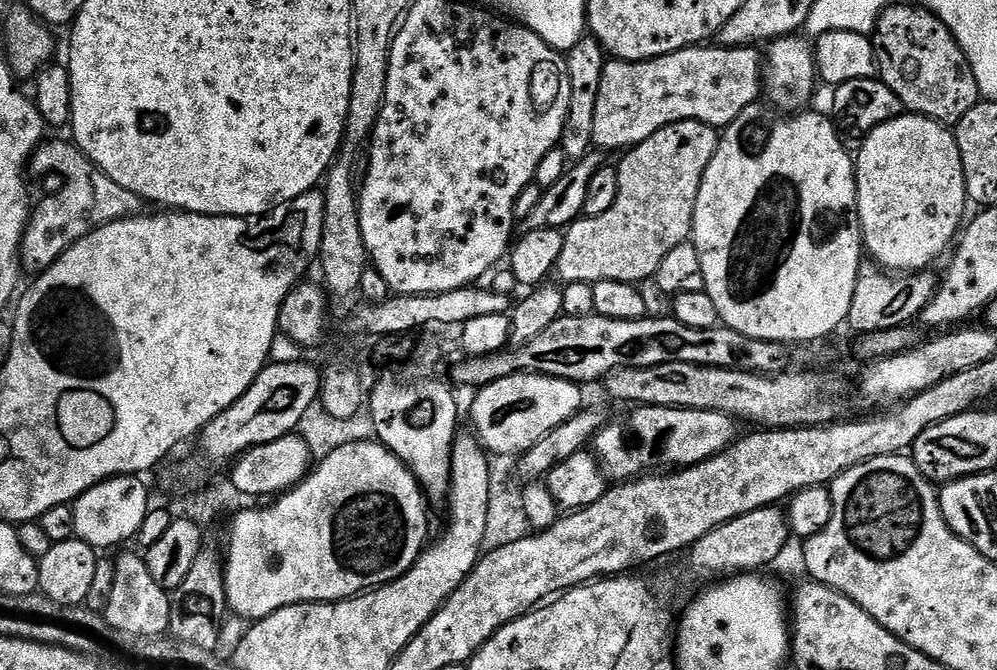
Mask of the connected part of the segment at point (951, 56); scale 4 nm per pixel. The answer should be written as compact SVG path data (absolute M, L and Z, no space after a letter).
M897 2L881 14L879 34L874 40L879 79L898 94L909 113L955 126L975 104L981 103L978 82L962 46L934 13L911 2Z

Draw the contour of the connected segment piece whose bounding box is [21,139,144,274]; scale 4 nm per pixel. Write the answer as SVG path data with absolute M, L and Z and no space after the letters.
M50 140L41 143L34 151L29 161L29 169L36 178L41 178L49 174L58 174L64 178L64 186L56 196L45 196L40 200L40 204L33 207L27 230L24 232L21 244L21 265L32 274L48 268L76 241L80 241L86 234L92 233L97 228L109 225L110 222L124 220L126 217L141 215L143 213L144 201L133 191L126 190L124 187L114 182L104 171L96 166L95 163L75 143L64 140Z

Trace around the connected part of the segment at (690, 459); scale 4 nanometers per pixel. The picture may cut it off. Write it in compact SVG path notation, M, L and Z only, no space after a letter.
M640 406L629 412L632 413L625 420L605 423L594 437L594 455L605 473L616 482L700 464L726 450L738 436L737 421L721 412L651 406Z

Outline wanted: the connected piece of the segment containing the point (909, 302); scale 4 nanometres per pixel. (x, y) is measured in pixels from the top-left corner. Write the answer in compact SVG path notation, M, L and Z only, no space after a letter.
M861 263L854 298L850 302L847 327L852 327L853 333L863 334L911 325L936 293L938 280L932 274L928 270L915 274L893 274L875 263Z

